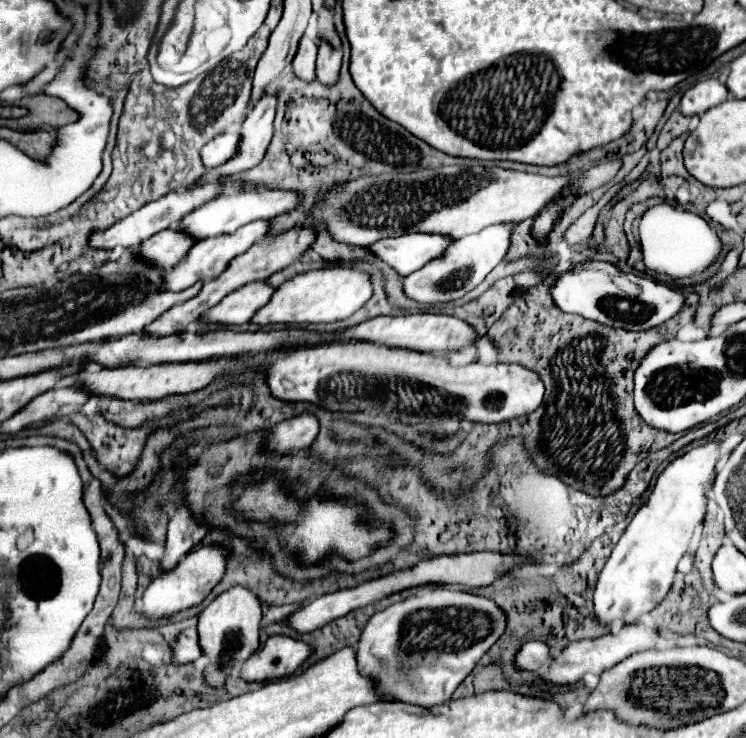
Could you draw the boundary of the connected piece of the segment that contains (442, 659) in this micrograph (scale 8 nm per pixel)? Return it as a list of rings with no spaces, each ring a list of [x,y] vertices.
[[[434,588],[422,598],[406,598],[376,612],[356,648],[358,670],[362,676],[374,682],[376,694],[390,696],[392,702],[406,702],[416,706],[438,706],[450,700],[458,684],[462,682],[462,664],[478,664],[478,652],[484,652],[484,640],[498,640],[506,628],[504,612],[484,596],[468,592],[454,592],[448,588]]]

